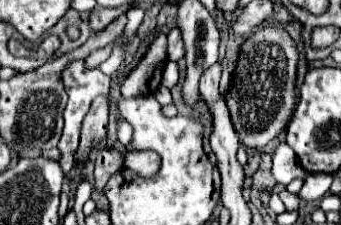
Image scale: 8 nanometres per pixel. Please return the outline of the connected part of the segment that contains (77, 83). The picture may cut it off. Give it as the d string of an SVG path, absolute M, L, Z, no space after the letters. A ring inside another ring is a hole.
M74 61L70 63L64 73L62 73L62 79L64 79L64 87L66 87L66 93L68 93L68 105L64 109L64 133L62 133L62 139L58 143L58 149L62 151L62 157L60 157L60 165L64 169L64 173L70 171L70 167L74 165L74 151L80 143L80 129L82 129L82 119L84 115L88 113L90 109L90 103L94 97L98 95L108 95L110 93L110 77L104 75L100 69L84 69L84 61Z

